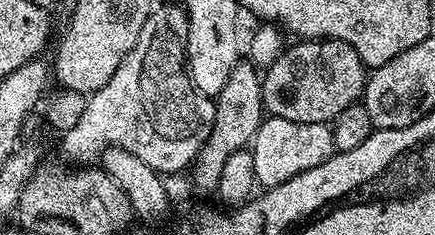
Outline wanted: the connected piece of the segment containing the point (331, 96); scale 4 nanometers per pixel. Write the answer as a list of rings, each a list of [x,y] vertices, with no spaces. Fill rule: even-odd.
[[[316,38],[314,40],[296,41],[296,46],[288,45],[280,54],[277,61],[269,67],[266,67],[263,79],[263,108],[264,111],[272,118],[280,118],[281,120],[297,120],[297,124],[321,124],[332,123],[341,112],[345,112],[345,108],[356,105],[363,97],[363,87],[367,85],[369,77],[368,67],[364,66],[361,56],[357,56],[357,52],[349,44],[345,44],[341,40],[333,40],[332,38]]]

